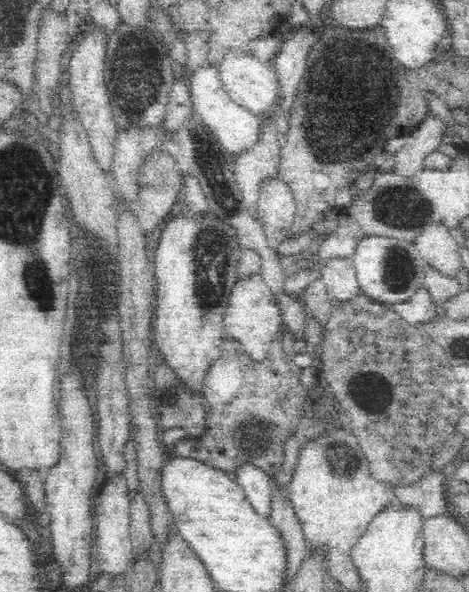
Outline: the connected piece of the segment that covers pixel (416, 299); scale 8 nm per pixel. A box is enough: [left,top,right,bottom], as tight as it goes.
[394,284,436,322]

